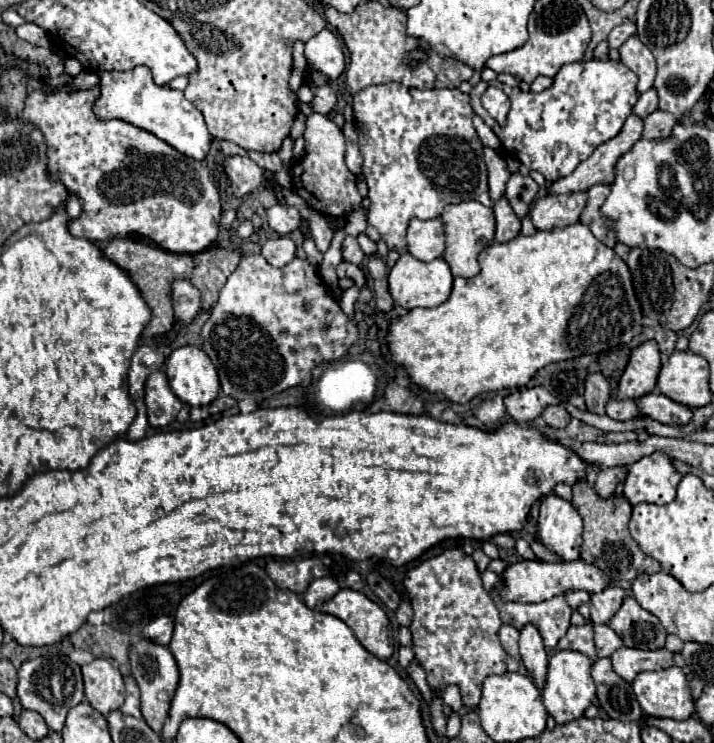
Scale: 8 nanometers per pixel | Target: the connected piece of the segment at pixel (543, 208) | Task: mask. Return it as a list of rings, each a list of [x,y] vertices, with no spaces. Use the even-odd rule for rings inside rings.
[[[572,192],[560,196],[546,194],[534,202],[530,218],[536,230],[566,228],[578,222],[584,206],[586,206],[586,192]]]

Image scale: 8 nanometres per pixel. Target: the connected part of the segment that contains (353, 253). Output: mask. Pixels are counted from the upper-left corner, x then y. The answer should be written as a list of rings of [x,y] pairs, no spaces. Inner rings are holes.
[[[354,236],[344,238],[344,242],[342,242],[342,258],[344,258],[344,262],[350,262],[350,264],[362,264],[364,262],[364,252],[360,250]]]

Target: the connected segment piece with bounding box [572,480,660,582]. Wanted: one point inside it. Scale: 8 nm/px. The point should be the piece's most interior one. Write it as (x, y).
(607, 544)

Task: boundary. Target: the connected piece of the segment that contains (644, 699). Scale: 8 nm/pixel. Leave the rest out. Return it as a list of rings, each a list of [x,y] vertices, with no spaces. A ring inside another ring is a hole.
[[[678,666],[658,672],[640,672],[632,686],[638,704],[648,716],[686,720],[694,712],[688,680]]]

